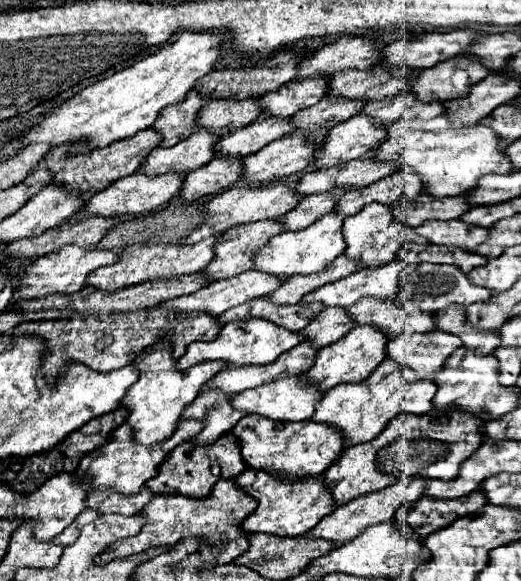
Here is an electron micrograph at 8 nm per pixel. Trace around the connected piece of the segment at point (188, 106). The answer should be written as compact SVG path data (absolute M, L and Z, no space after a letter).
M191 90L181 106L169 106L169 110L161 112L161 118L153 124L163 134L161 146L175 146L177 142L189 138L195 130L195 122L199 110L207 104L207 98L197 90Z

